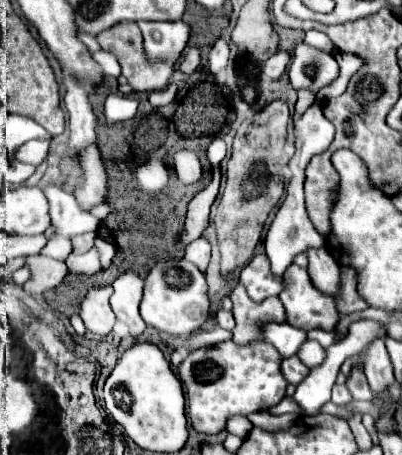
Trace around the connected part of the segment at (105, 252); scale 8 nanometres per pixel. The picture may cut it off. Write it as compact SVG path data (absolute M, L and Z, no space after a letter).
M99 237L95 239L94 245L100 253L102 269L109 268L110 263L112 263L112 259L114 258L115 246Z

